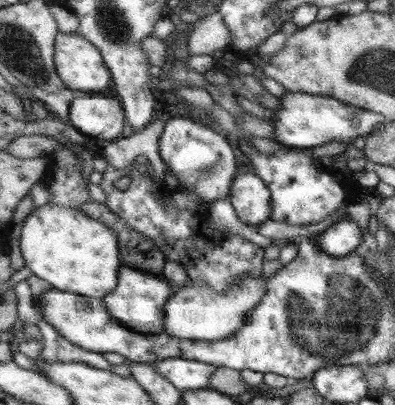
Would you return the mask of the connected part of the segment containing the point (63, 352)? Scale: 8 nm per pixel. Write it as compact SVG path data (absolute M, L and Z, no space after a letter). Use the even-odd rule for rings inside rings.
M45 320L39 321L37 327L41 332L43 344L39 361L45 361L45 363L80 362L93 368L111 369L111 364L102 354L77 347L61 337L56 329Z

